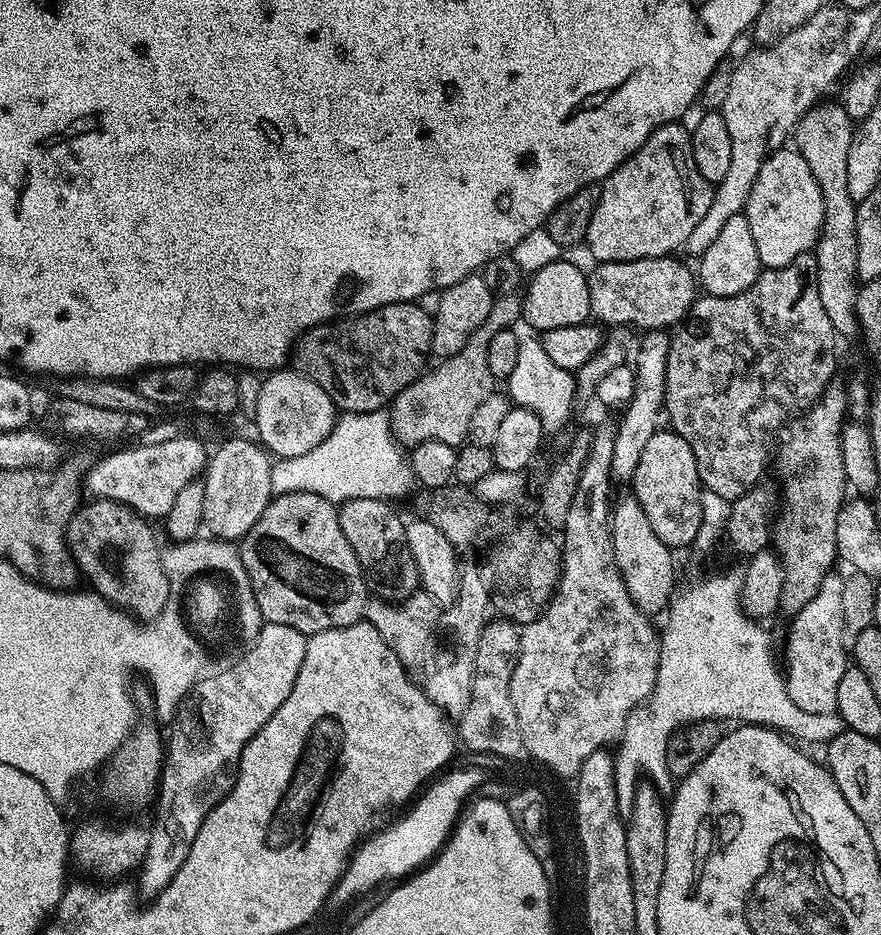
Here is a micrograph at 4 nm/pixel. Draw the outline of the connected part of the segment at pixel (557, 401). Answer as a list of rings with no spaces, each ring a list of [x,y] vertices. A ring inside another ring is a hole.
[[[539,338],[520,340],[518,358],[514,370],[506,381],[506,395],[513,405],[529,408],[542,422],[545,433],[556,432],[568,420],[572,412],[572,403],[577,403],[576,378],[573,373],[562,370],[546,355],[546,346]]]

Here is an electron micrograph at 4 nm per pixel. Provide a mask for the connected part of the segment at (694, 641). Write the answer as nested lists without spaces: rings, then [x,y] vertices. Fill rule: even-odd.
[[[739,571],[720,572],[717,576],[694,581],[689,588],[681,587],[673,595],[666,612],[668,625],[659,633],[660,665],[656,685],[652,695],[632,711],[630,718],[626,718],[624,733],[620,735],[618,747],[615,749],[617,752],[614,752],[614,782],[620,809],[631,809],[632,798],[638,791],[636,779],[639,778],[640,772],[645,772],[657,789],[673,787],[674,778],[670,774],[667,761],[668,744],[674,733],[690,724],[697,724],[699,720],[736,720],[732,722],[763,724],[765,728],[775,728],[777,732],[801,745],[826,746],[834,738],[838,738],[838,734],[845,732],[844,719],[840,717],[839,712],[809,714],[807,710],[797,706],[794,698],[790,698],[788,689],[784,687],[781,669],[779,672],[772,661],[772,644],[760,625],[763,623],[746,615],[740,605],[741,587],[742,576]]]

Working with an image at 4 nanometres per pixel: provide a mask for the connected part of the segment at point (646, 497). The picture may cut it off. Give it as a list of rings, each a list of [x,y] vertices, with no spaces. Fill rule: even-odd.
[[[658,430],[646,442],[642,458],[630,481],[630,492],[638,498],[642,510],[646,510],[646,519],[654,526],[654,534],[662,538],[666,547],[679,550],[695,545],[699,526],[702,524],[702,485],[698,478],[694,450],[676,432]]]

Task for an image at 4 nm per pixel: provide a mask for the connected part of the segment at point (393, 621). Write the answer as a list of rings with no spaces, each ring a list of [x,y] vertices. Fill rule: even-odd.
[[[417,590],[415,594],[399,602],[372,598],[366,605],[368,623],[374,626],[374,630],[378,630],[386,646],[390,647],[395,657],[402,662],[403,668],[407,670],[408,676],[411,677],[420,674],[425,666],[433,664],[430,656],[430,648],[434,645],[432,635],[436,632],[436,624],[438,628],[441,616],[442,612],[436,600],[422,590]]]

